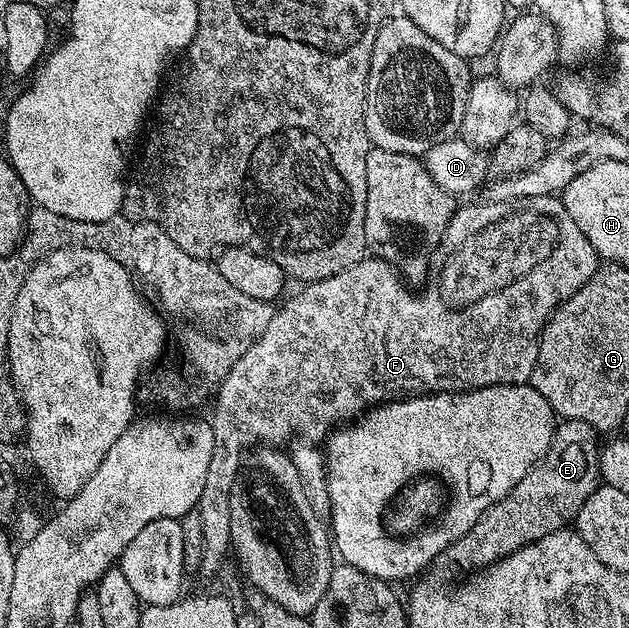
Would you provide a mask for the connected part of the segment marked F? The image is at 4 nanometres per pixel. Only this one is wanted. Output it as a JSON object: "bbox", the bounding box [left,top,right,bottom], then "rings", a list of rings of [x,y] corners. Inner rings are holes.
{"bbox":[197,196,599,576],"rings":[[[535,196],[534,198],[520,198],[519,200],[511,200],[510,202],[490,202],[482,200],[478,206],[465,206],[454,209],[453,219],[447,224],[445,235],[441,237],[441,244],[435,251],[435,269],[430,273],[427,281],[424,283],[422,294],[416,294],[416,289],[410,288],[405,279],[397,273],[397,270],[389,262],[384,262],[382,258],[366,256],[357,262],[351,268],[347,268],[343,272],[339,272],[335,276],[327,276],[327,280],[319,280],[318,282],[310,282],[300,287],[301,291],[286,304],[282,310],[276,309],[271,316],[271,324],[267,324],[267,328],[263,328],[263,336],[259,336],[259,340],[255,340],[255,344],[251,344],[251,348],[247,348],[247,352],[243,352],[243,356],[239,356],[239,360],[235,360],[235,364],[226,372],[224,378],[221,379],[217,390],[217,403],[213,406],[213,415],[211,421],[213,424],[213,435],[215,436],[215,448],[211,448],[211,464],[207,468],[207,481],[203,483],[203,496],[199,496],[197,501],[197,511],[203,520],[203,540],[205,541],[203,548],[203,564],[200,568],[200,573],[206,576],[212,576],[226,565],[225,557],[230,557],[233,541],[231,540],[231,488],[235,484],[235,476],[241,467],[241,460],[246,453],[253,449],[254,446],[268,444],[278,448],[284,447],[296,435],[296,430],[300,437],[306,442],[320,443],[322,440],[328,439],[334,429],[342,424],[348,423],[350,420],[356,420],[365,413],[366,410],[374,406],[382,406],[384,402],[395,402],[410,396],[420,396],[422,394],[452,394],[454,392],[464,392],[467,390],[478,390],[479,388],[487,388],[488,386],[524,386],[532,379],[535,368],[537,367],[537,357],[539,356],[539,344],[541,343],[541,333],[545,331],[545,323],[549,317],[556,312],[557,307],[568,300],[575,292],[579,292],[579,288],[583,288],[583,284],[587,284],[587,280],[591,280],[591,276],[595,276],[595,272],[599,269],[599,259],[595,248],[591,248],[591,240],[587,240],[587,236],[583,236],[583,232],[579,232],[579,227],[576,226],[575,220],[571,220],[571,216],[567,216],[567,208],[561,203],[560,197],[557,196]]]}

